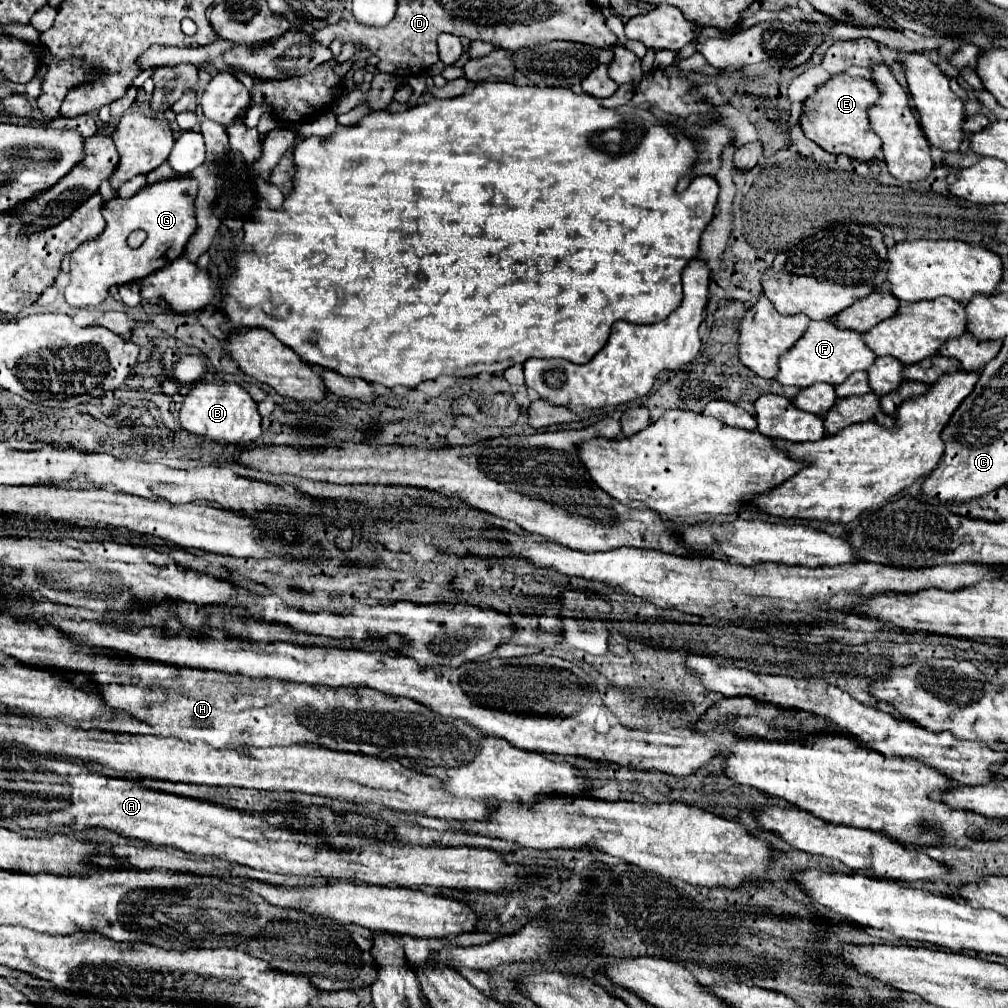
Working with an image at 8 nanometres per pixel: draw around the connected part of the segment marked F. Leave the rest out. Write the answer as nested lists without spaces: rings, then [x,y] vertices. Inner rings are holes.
[[[810,321],[806,333],[778,359],[778,379],[782,385],[810,387],[818,381],[840,385],[854,371],[866,371],[874,363],[876,355],[866,347],[862,335],[848,329],[838,329],[832,321]]]

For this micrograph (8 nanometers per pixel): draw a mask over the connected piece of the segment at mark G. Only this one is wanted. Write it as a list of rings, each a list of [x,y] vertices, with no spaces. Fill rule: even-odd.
[[[176,177],[146,185],[130,199],[116,197],[106,201],[102,207],[102,215],[106,219],[104,233],[70,255],[70,285],[66,287],[66,301],[74,307],[94,307],[106,299],[112,285],[144,279],[146,273],[158,271],[168,265],[168,261],[178,259],[184,253],[184,245],[196,231],[194,199],[197,193],[195,179]],[[134,229],[144,229],[148,233],[140,249],[132,249],[126,243]]]

